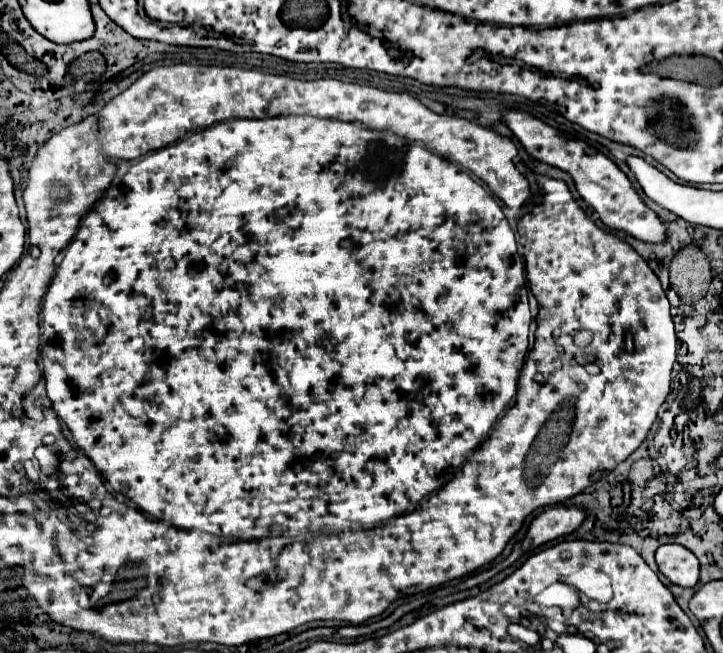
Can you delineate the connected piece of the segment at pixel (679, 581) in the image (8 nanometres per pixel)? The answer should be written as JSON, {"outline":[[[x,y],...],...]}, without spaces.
{"outline":[[[662,545],[656,551],[660,573],[674,585],[694,587],[698,583],[698,559],[682,545]]]}

